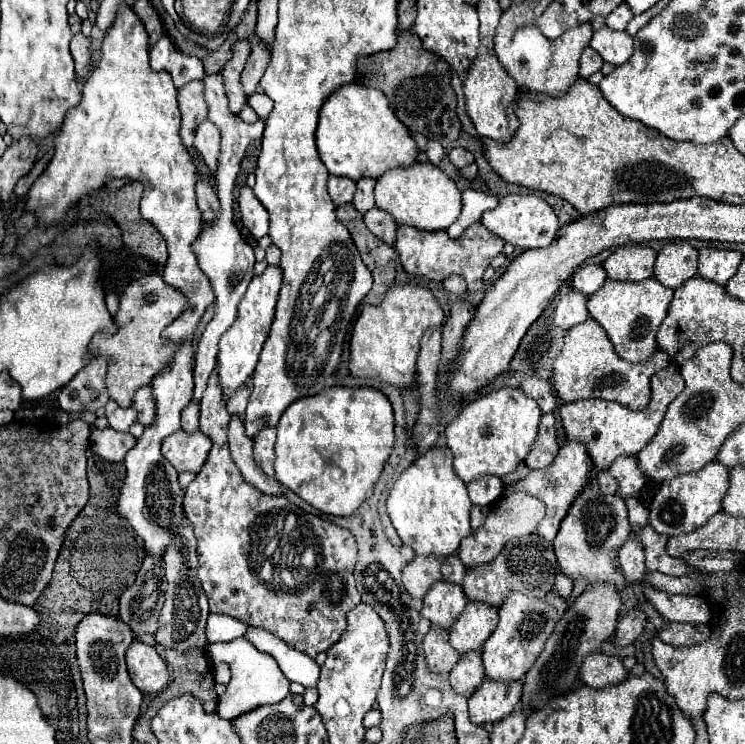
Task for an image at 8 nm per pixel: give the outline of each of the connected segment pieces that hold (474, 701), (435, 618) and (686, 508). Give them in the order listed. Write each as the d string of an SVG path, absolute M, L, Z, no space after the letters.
M482 681L478 691L468 699L470 721L474 725L492 725L508 717L518 707L518 697L522 695L522 683L502 685L502 681Z
M438 581L438 585L432 585L424 597L422 615L432 623L432 627L448 629L460 617L466 603L468 599L458 585Z
M712 461L710 465L706 465L706 469L700 469L698 473L686 473L682 477L664 481L650 505L650 525L654 527L654 531L666 537L690 533L692 529L698 529L706 519L720 511L720 501L726 495L726 489L728 469L724 465L718 465L718 461Z

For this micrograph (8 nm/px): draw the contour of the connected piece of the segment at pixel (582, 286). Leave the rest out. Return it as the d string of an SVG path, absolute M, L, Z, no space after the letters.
M582 265L572 277L572 287L588 297L594 291L598 291L604 281L606 281L606 273L600 265Z

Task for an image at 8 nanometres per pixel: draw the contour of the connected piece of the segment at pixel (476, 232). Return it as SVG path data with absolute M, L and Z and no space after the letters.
M482 223L472 225L466 231L466 237L460 237L458 241L450 239L446 231L422 233L418 229L410 229L406 225L400 225L396 231L394 247L398 251L398 257L400 257L406 273L426 279L426 281L434 281L434 283L442 283L450 275L460 275L460 277L464 277L468 291L478 293L484 289L482 275L488 269L490 261L502 253L504 241L500 237L494 237Z

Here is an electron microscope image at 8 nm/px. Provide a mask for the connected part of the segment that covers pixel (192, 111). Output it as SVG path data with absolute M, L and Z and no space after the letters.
M192 81L190 85L184 85L182 89L178 89L178 107L182 113L180 137L186 149L192 147L198 125L208 117L208 105L204 101L202 89L204 89L202 81Z

